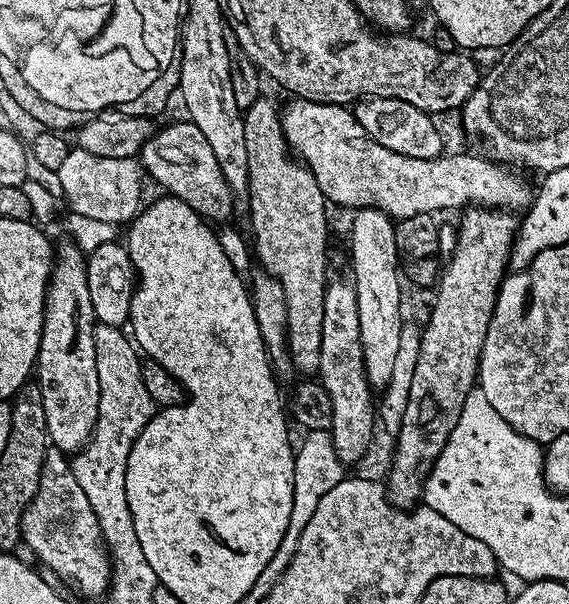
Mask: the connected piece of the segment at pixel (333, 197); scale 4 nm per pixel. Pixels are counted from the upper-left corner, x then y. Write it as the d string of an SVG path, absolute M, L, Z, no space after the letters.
M293 100L289 107L283 110L283 125L286 143L299 153L302 163L315 176L319 188L325 193L326 199L333 205L353 206L352 208L376 208L384 211L390 218L400 220L415 216L417 213L439 214L441 210L459 208L465 204L499 210L517 205L522 198L530 201L532 189L523 189L520 180L504 165L475 154L451 154L439 158L412 158L384 150L379 143L372 141L363 130L354 111L340 103L306 102Z

